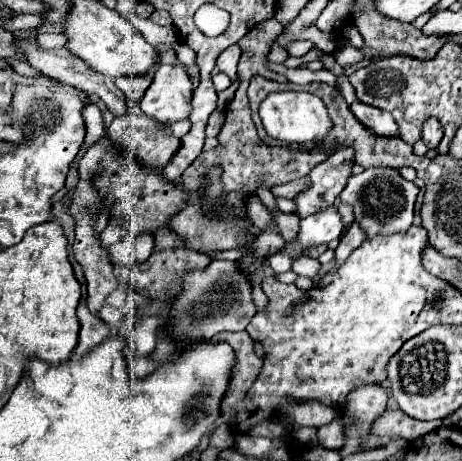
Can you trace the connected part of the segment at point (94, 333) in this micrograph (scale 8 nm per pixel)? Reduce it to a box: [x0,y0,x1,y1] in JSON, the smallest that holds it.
[75,307,109,357]

